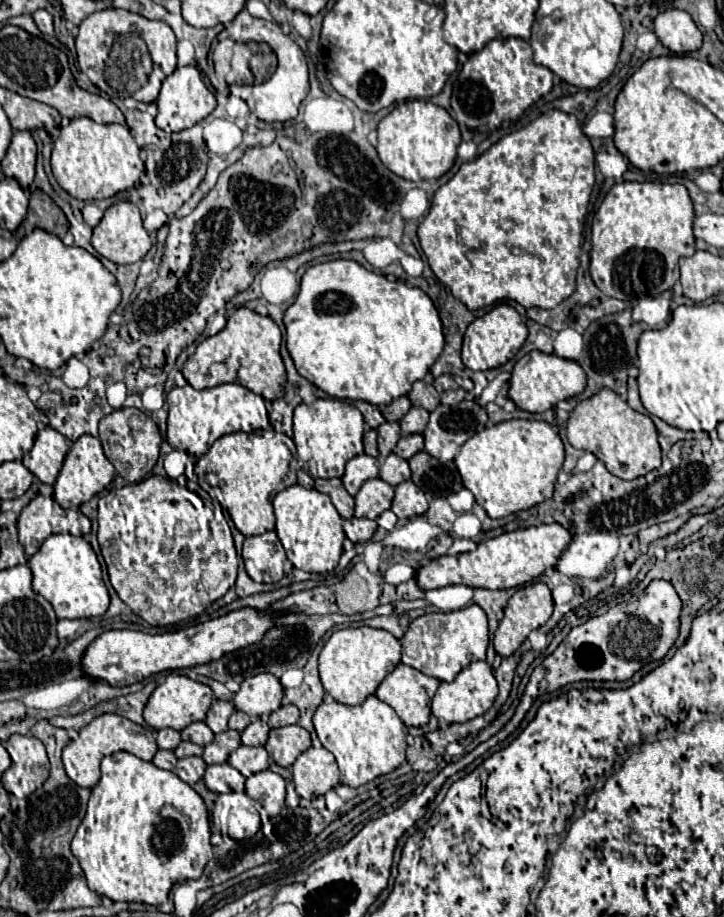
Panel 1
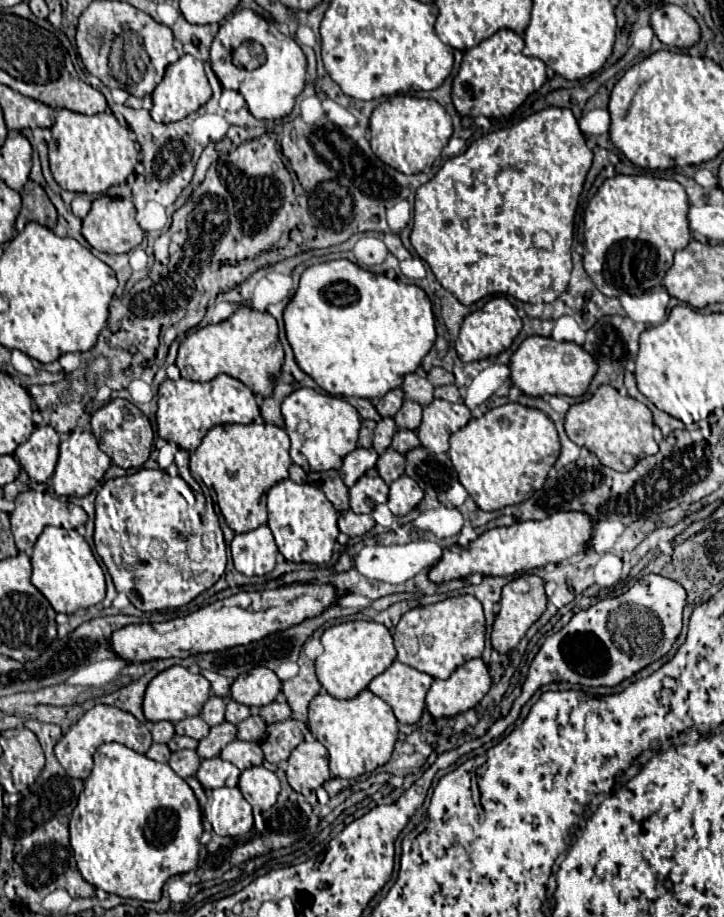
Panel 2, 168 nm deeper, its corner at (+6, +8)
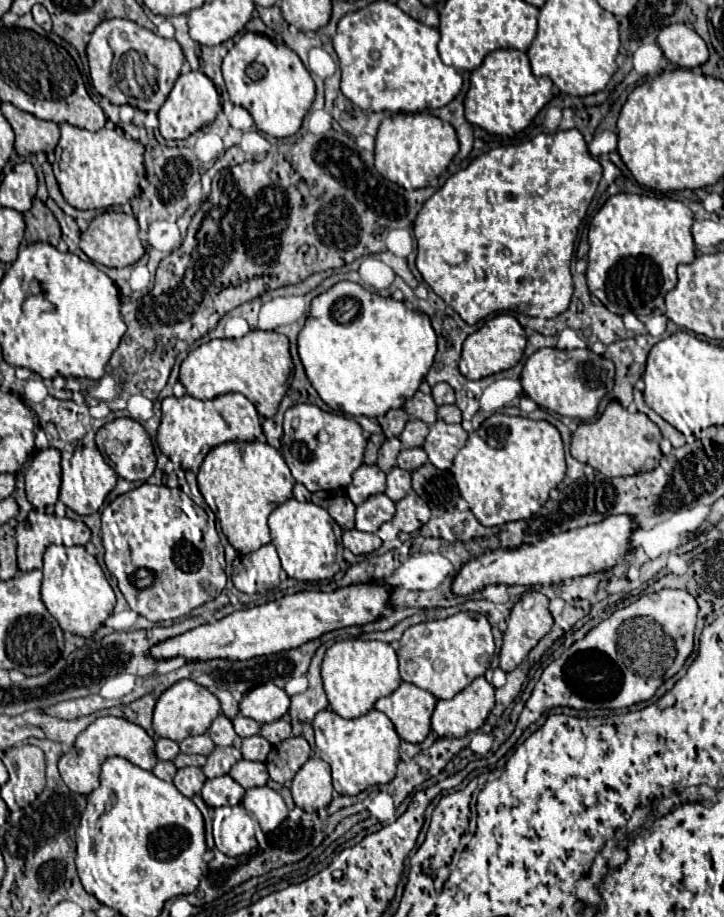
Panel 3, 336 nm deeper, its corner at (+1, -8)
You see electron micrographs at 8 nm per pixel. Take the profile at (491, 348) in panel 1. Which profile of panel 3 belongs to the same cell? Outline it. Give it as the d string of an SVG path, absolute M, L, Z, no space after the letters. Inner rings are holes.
M496 314L494 318L486 320L486 324L480 330L476 330L474 334L470 334L464 340L462 358L460 358L460 372L468 380L480 380L480 378L496 374L496 372L510 370L520 362L524 348L526 348L526 332L518 324L518 320L510 314Z

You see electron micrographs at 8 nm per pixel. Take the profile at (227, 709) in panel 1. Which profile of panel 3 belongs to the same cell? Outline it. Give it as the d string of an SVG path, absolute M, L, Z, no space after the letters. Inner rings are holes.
M224 714L216 716L216 720L212 722L212 726L208 730L208 736L218 746L232 746L236 742L236 738L238 738L238 734L232 728L232 722Z

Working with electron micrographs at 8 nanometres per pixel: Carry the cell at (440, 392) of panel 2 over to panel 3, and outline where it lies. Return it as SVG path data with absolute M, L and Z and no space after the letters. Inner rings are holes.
M440 406L438 408L438 418L448 422L448 424L460 424L462 422L462 414L456 406Z

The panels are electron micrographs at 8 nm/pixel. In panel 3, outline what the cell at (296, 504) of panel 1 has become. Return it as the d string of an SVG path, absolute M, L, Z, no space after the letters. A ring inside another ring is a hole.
M296 498L280 504L268 518L272 544L278 550L282 560L282 568L290 578L316 582L332 578L340 570L340 562L344 546L342 546L342 528L334 522L334 518L320 506L312 502L298 502Z

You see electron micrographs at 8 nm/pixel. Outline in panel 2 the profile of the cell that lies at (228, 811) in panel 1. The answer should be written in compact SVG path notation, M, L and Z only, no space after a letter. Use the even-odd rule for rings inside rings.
M223 786L211 790L209 804L205 806L205 818L219 836L241 836L253 828L251 806L239 788Z

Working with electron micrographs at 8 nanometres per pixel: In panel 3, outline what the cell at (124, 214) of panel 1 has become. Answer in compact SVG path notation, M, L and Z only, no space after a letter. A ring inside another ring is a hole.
M124 212L98 214L90 222L90 226L82 232L80 248L92 262L98 262L104 266L114 266L114 268L136 264L144 256L144 246L138 238L138 222L132 214L124 214Z

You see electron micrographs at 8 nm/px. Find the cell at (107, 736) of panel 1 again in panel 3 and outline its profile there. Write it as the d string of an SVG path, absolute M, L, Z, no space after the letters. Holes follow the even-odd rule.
M102 716L98 718L94 724L90 724L84 732L78 734L74 746L70 748L70 752L66 752L60 762L58 762L58 770L60 776L64 780L64 784L76 792L76 794L90 794L92 790L98 788L98 774L100 774L100 764L110 758L110 756L120 756L130 760L132 764L144 768L144 770L152 770L154 764L158 762L156 752L154 752L154 740L146 734L144 728L140 728L138 724L132 724L124 718L116 718L116 716Z

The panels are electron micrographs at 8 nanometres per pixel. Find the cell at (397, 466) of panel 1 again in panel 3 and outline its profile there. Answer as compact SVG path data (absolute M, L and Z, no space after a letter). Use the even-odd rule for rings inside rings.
M394 468L390 474L388 474L388 482L386 482L386 496L394 502L402 500L408 492L412 492L412 482L410 482L410 474L402 468Z

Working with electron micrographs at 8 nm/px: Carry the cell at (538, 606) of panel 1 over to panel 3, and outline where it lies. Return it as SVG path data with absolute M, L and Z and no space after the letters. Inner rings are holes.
M526 592L508 616L508 628L500 650L500 668L512 672L540 642L540 638L550 632L552 622L548 598L540 592Z

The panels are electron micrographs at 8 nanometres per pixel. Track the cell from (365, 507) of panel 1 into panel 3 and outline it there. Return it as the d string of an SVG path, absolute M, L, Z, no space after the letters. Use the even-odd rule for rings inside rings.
M374 494L356 508L356 528L362 532L376 532L394 516L394 502L386 494Z

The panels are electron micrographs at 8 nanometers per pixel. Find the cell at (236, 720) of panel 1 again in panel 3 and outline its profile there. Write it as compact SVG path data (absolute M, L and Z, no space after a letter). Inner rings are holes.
M238 714L238 716L232 720L232 724L234 724L234 730L236 730L236 734L238 734L240 738L256 736L256 734L260 732L260 724L258 724L258 722L254 722L252 718L242 716L242 714Z

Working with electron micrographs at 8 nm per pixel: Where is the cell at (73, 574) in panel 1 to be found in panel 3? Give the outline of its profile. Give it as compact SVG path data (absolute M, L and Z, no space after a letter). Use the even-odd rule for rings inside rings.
M48 546L44 554L44 582L42 582L42 602L48 612L56 618L64 632L72 632L82 638L90 638L104 620L112 614L116 606L116 596L104 570L84 546Z

